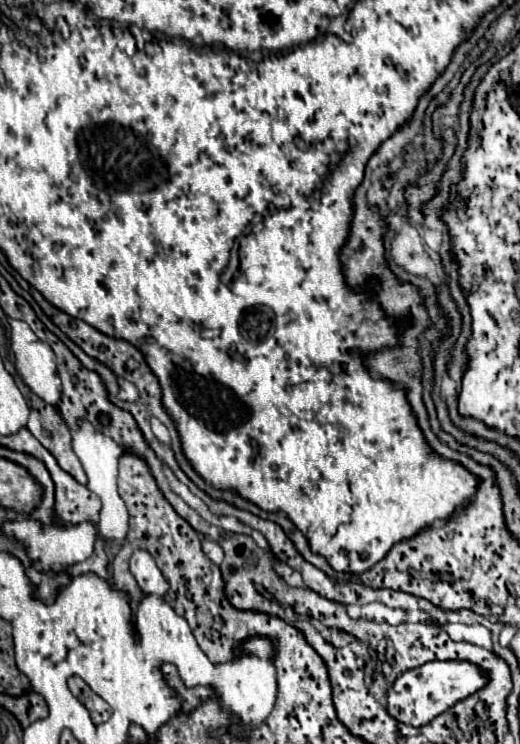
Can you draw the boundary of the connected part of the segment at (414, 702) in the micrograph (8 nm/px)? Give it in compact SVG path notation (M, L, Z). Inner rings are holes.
M433 660L433 662L427 662L419 668L403 672L395 680L395 684L389 690L389 708L387 710L393 718L397 718L403 724L425 726L433 718L437 718L439 714L443 714L445 710L455 706L457 702L461 702L467 696L481 690L487 682L489 682L489 678L473 662L467 662L467 660L445 660L445 662Z

